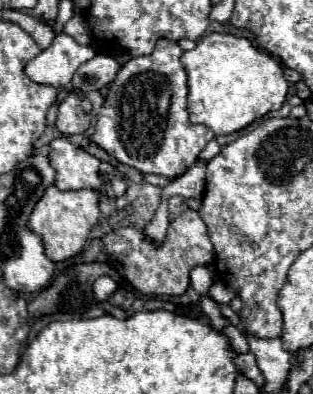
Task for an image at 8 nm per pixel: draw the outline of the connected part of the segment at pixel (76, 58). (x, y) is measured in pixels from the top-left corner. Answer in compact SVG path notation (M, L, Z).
M59 34L47 50L25 66L25 74L37 84L49 84L73 92L73 74L93 56L95 50L91 46L81 46L71 40L71 36Z

